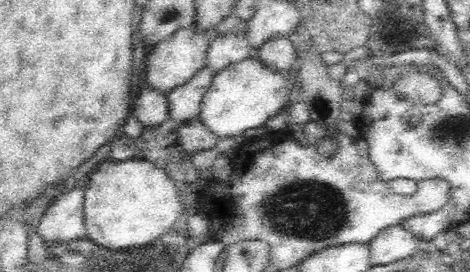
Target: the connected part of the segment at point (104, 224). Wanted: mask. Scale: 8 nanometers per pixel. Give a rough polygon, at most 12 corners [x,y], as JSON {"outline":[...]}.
{"outline":[[138,158],[85,181],[87,237],[150,245],[182,222],[180,188]]}

